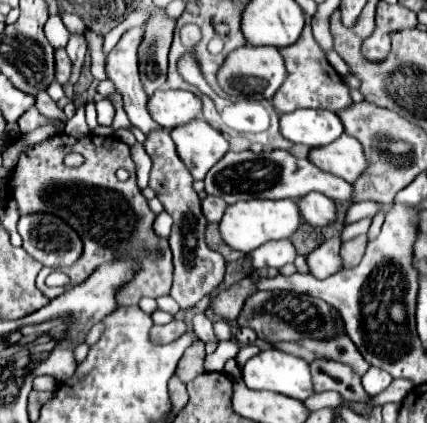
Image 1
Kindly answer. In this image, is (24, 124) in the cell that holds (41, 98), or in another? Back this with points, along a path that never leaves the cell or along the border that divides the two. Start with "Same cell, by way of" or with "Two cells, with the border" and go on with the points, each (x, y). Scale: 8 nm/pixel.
Two cells, with the border (34, 106), (39, 110), (39, 113), (41, 113), (41, 115), (44, 115), (49, 119), (56, 120), (59, 122)

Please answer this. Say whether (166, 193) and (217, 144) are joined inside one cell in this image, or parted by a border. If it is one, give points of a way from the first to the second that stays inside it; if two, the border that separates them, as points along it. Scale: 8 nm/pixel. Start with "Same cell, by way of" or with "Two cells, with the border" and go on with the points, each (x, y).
Two cells, with the border (169, 130), (171, 139), (175, 144), (175, 149), (177, 150), (177, 155), (185, 164), (185, 167), (189, 169), (194, 180)

